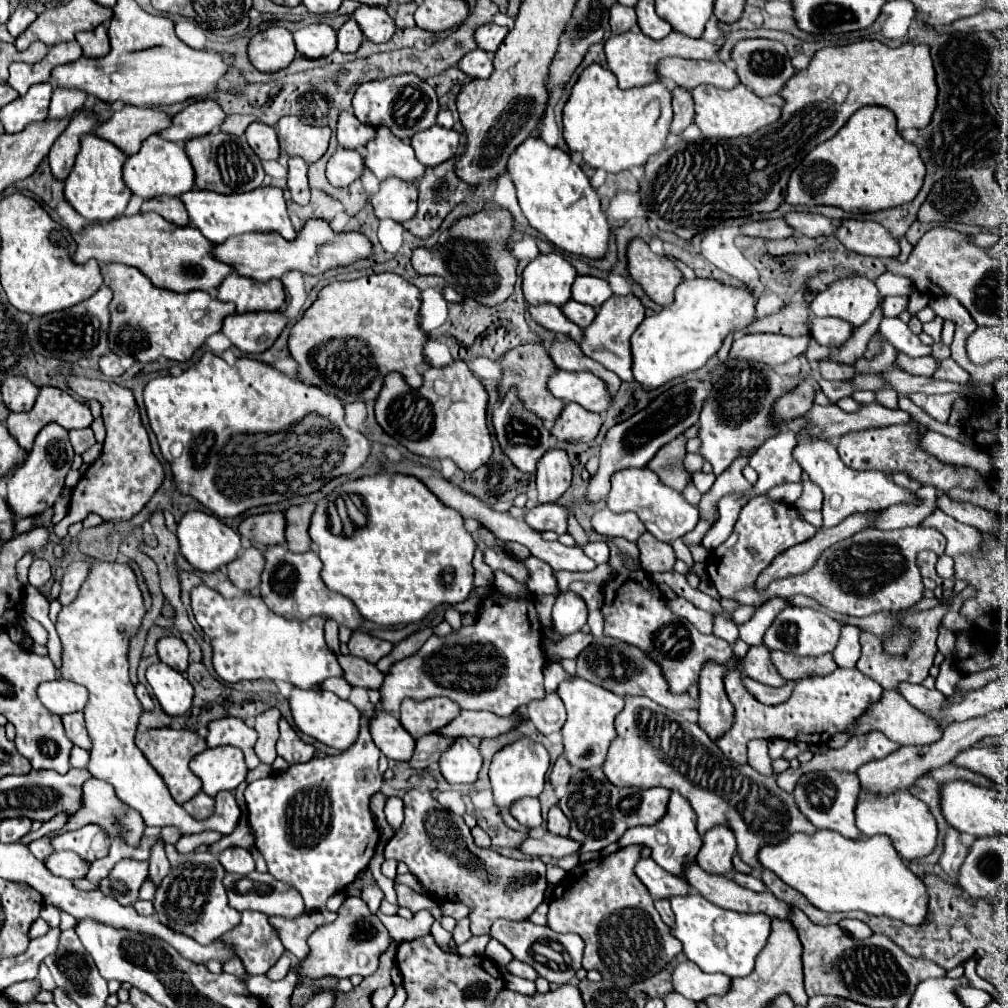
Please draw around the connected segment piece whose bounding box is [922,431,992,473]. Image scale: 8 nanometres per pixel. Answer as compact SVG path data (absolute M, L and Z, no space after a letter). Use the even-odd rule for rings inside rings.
M924 433L922 435L922 447L936 455L942 461L948 461L950 464L958 464L972 467L978 471L990 471L990 455L982 450L972 449L956 439L950 439L940 433Z

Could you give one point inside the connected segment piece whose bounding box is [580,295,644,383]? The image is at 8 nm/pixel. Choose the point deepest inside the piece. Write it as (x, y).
(607, 340)

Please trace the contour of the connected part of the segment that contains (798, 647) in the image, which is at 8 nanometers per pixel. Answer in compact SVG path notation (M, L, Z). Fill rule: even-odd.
M786 607L782 613L776 615L772 625L764 633L764 645L768 649L778 649L794 655L822 655L830 653L836 647L838 637L840 637L840 623L828 617L826 613L806 607Z

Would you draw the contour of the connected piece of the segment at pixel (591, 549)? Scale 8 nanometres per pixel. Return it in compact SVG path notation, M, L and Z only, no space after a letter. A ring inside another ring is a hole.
M586 543L582 551L596 563L608 563L610 559L610 547L606 543Z

